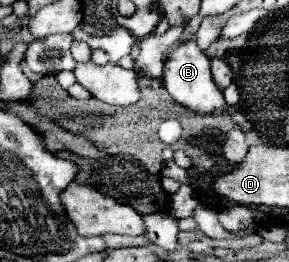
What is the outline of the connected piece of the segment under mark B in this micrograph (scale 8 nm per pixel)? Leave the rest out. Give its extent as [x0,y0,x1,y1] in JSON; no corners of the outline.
[161,39,253,133]

